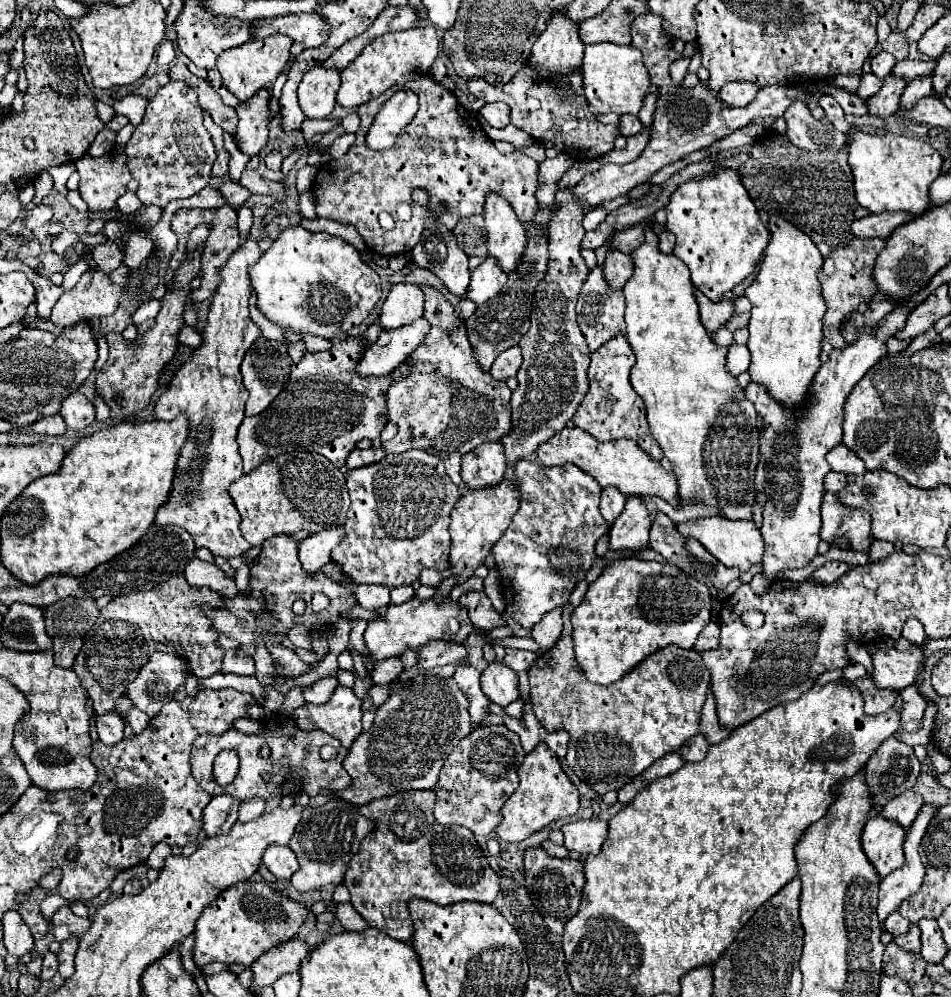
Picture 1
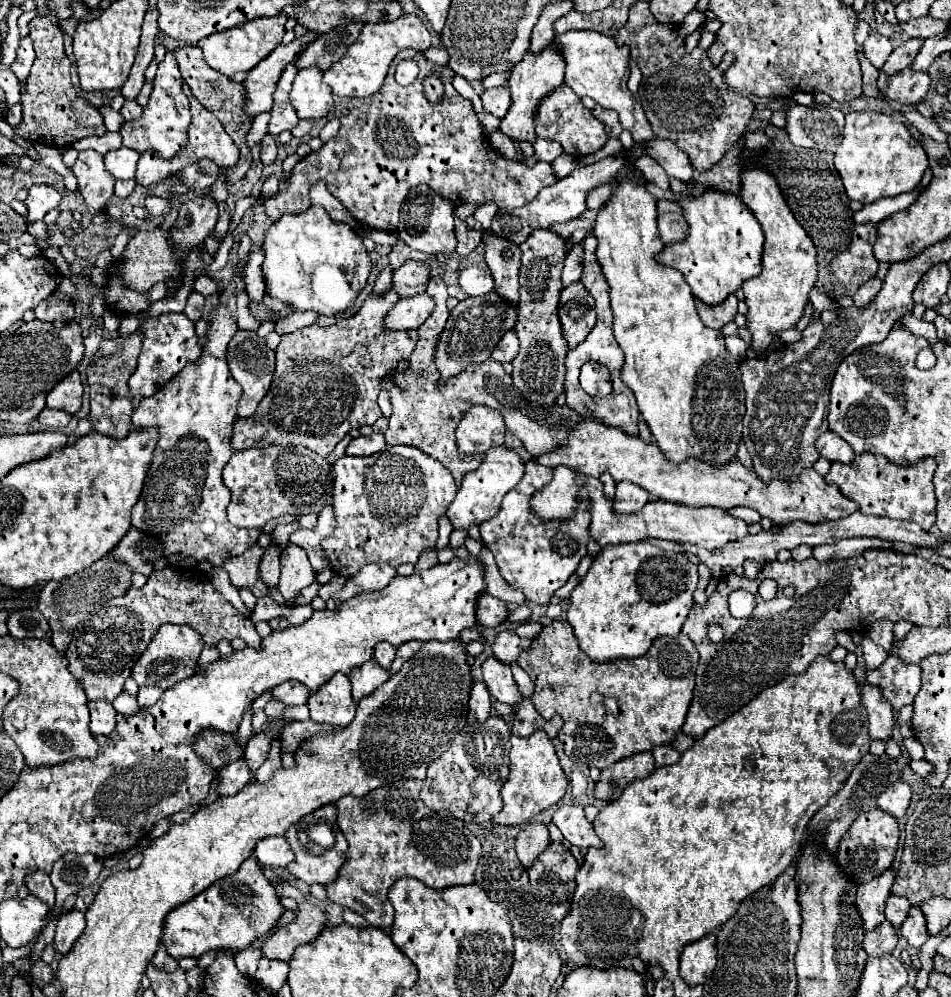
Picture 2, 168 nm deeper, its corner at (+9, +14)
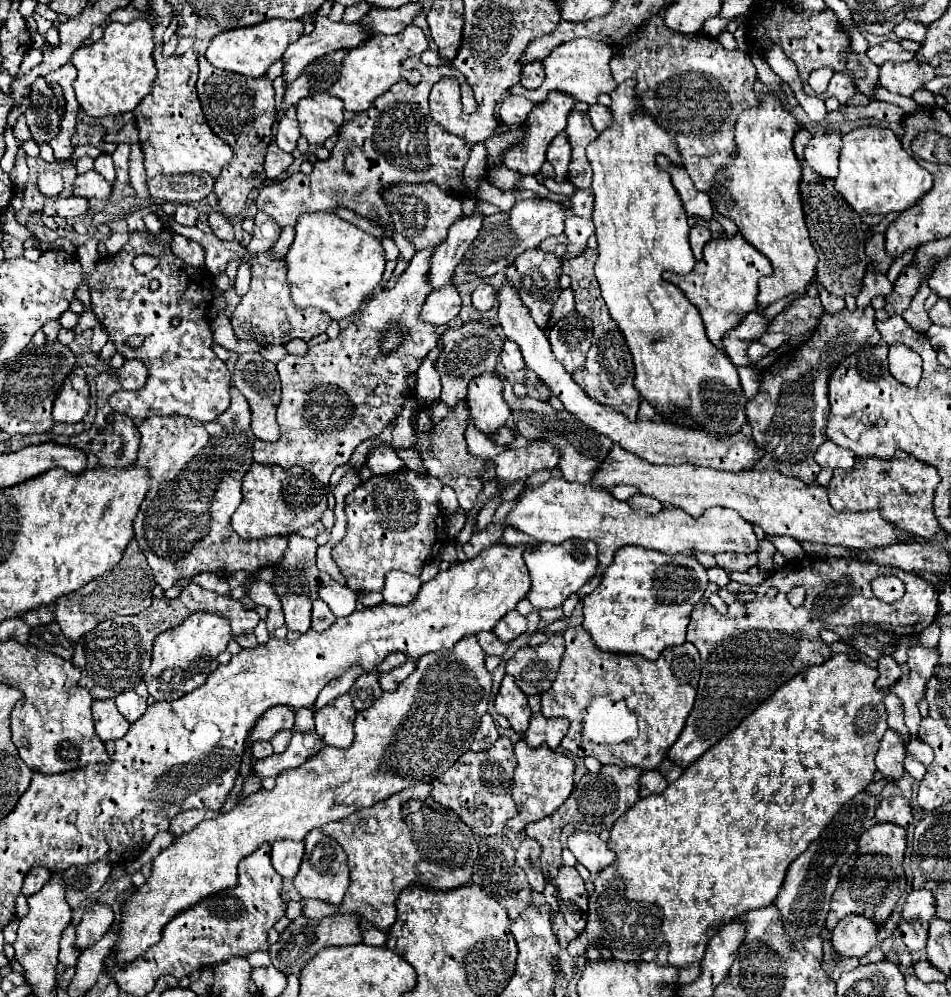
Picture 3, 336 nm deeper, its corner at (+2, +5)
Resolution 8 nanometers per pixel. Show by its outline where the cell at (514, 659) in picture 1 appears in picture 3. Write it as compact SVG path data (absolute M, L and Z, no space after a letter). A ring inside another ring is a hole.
M554 635L536 647L522 647L506 663L506 673L514 677L524 695L540 695L548 691L556 679L564 655L564 637Z

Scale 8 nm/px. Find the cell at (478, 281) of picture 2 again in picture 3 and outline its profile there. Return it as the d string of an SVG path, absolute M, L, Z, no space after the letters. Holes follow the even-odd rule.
M480 283L472 293L472 305L478 311L490 311L496 305L496 289L488 283Z

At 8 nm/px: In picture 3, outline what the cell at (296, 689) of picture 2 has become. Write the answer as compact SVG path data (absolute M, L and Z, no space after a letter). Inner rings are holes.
M282 705L268 709L252 727L248 741L270 741L278 731L286 731L294 727L294 711L292 709L282 709Z

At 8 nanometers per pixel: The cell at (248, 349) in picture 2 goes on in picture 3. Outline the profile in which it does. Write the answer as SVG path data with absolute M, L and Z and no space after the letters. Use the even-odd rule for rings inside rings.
M244 353L242 357L238 357L238 361L234 365L232 381L250 405L254 435L262 441L278 441L280 429L278 429L278 421L276 421L276 407L280 403L280 379L278 379L276 365L266 361L260 353Z

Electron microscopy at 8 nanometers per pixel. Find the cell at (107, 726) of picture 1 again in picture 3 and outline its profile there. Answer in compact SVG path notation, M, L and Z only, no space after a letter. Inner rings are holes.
M94 699L92 717L94 717L96 733L104 743L112 739L122 739L128 733L130 723L118 713L116 703L112 699L102 699L102 701Z

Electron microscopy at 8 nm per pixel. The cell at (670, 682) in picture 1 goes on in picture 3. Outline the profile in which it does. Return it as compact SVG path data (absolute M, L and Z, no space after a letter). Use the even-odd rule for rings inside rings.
M568 627L564 633L566 653L554 687L542 693L544 717L566 717L570 721L568 733L562 739L562 747L574 757L594 757L602 765L640 767L642 771L656 769L666 759L670 745L678 739L684 721L696 699L696 685L700 679L700 655L690 643L668 647L656 661L648 661L642 655L618 655L600 651L590 633L584 627Z

